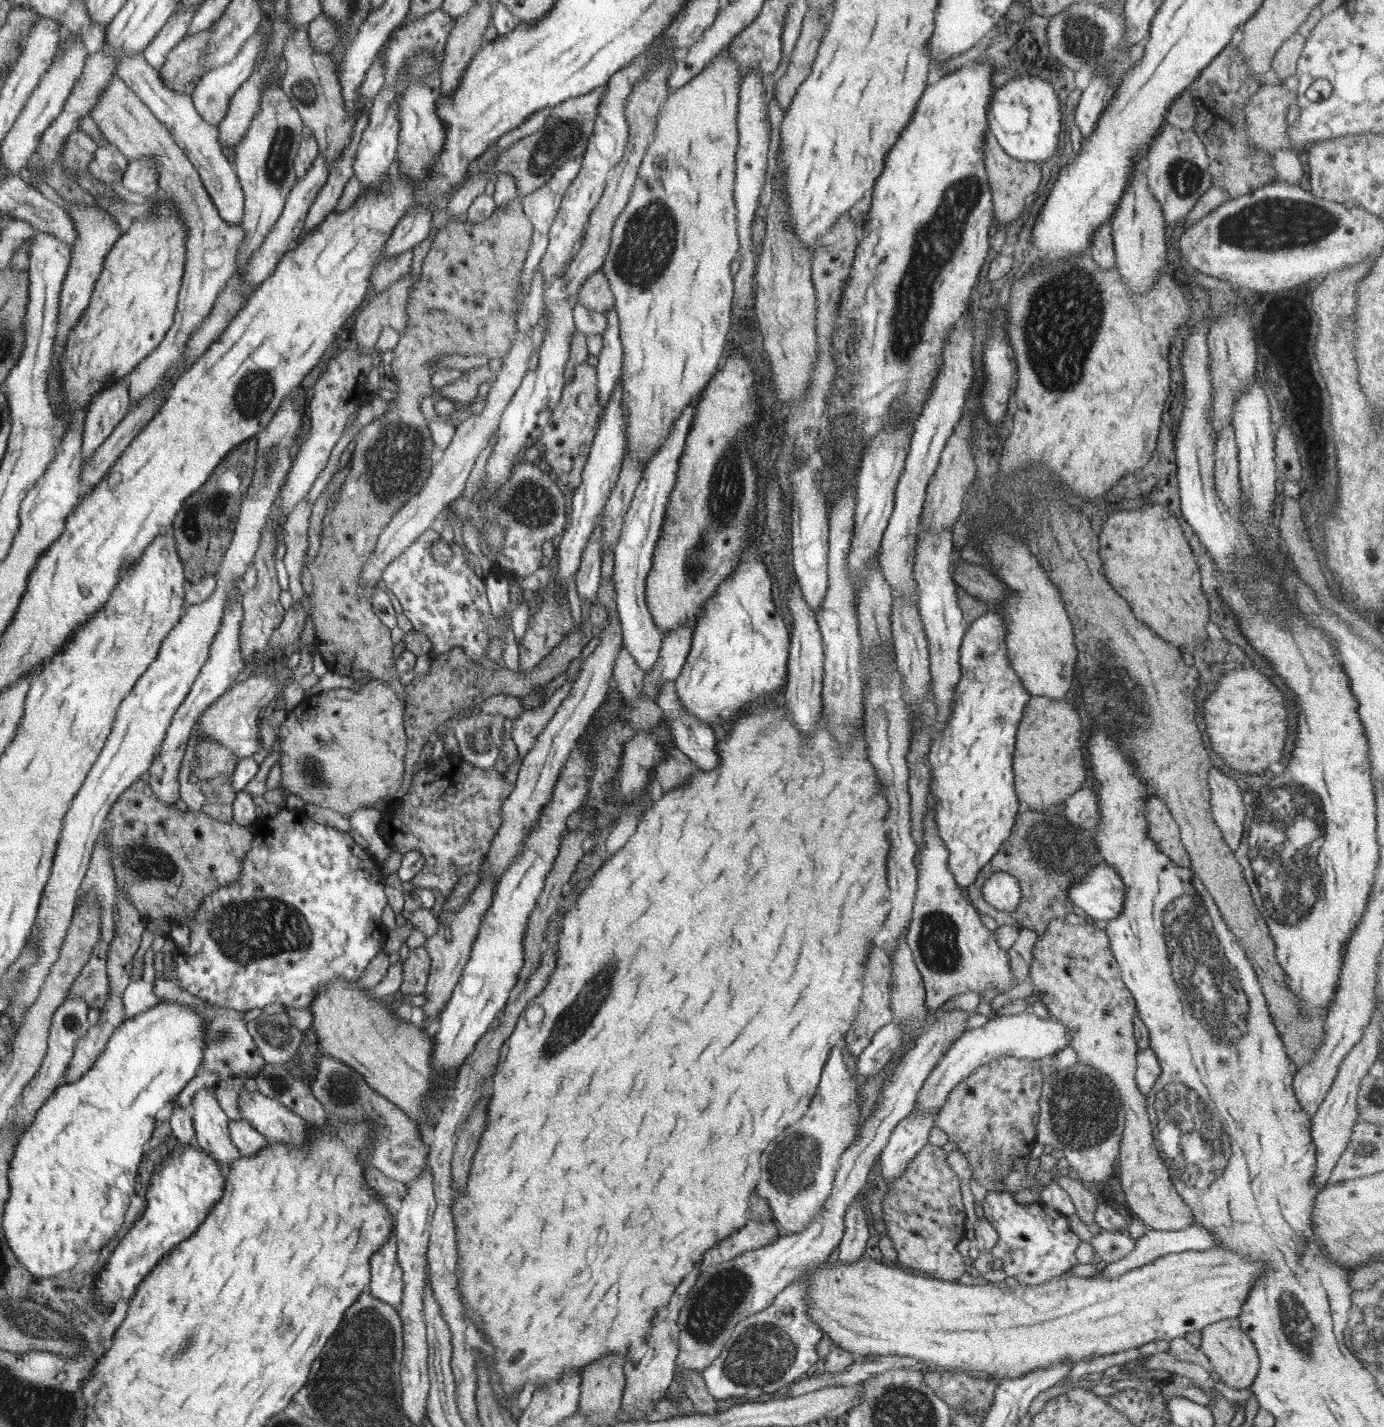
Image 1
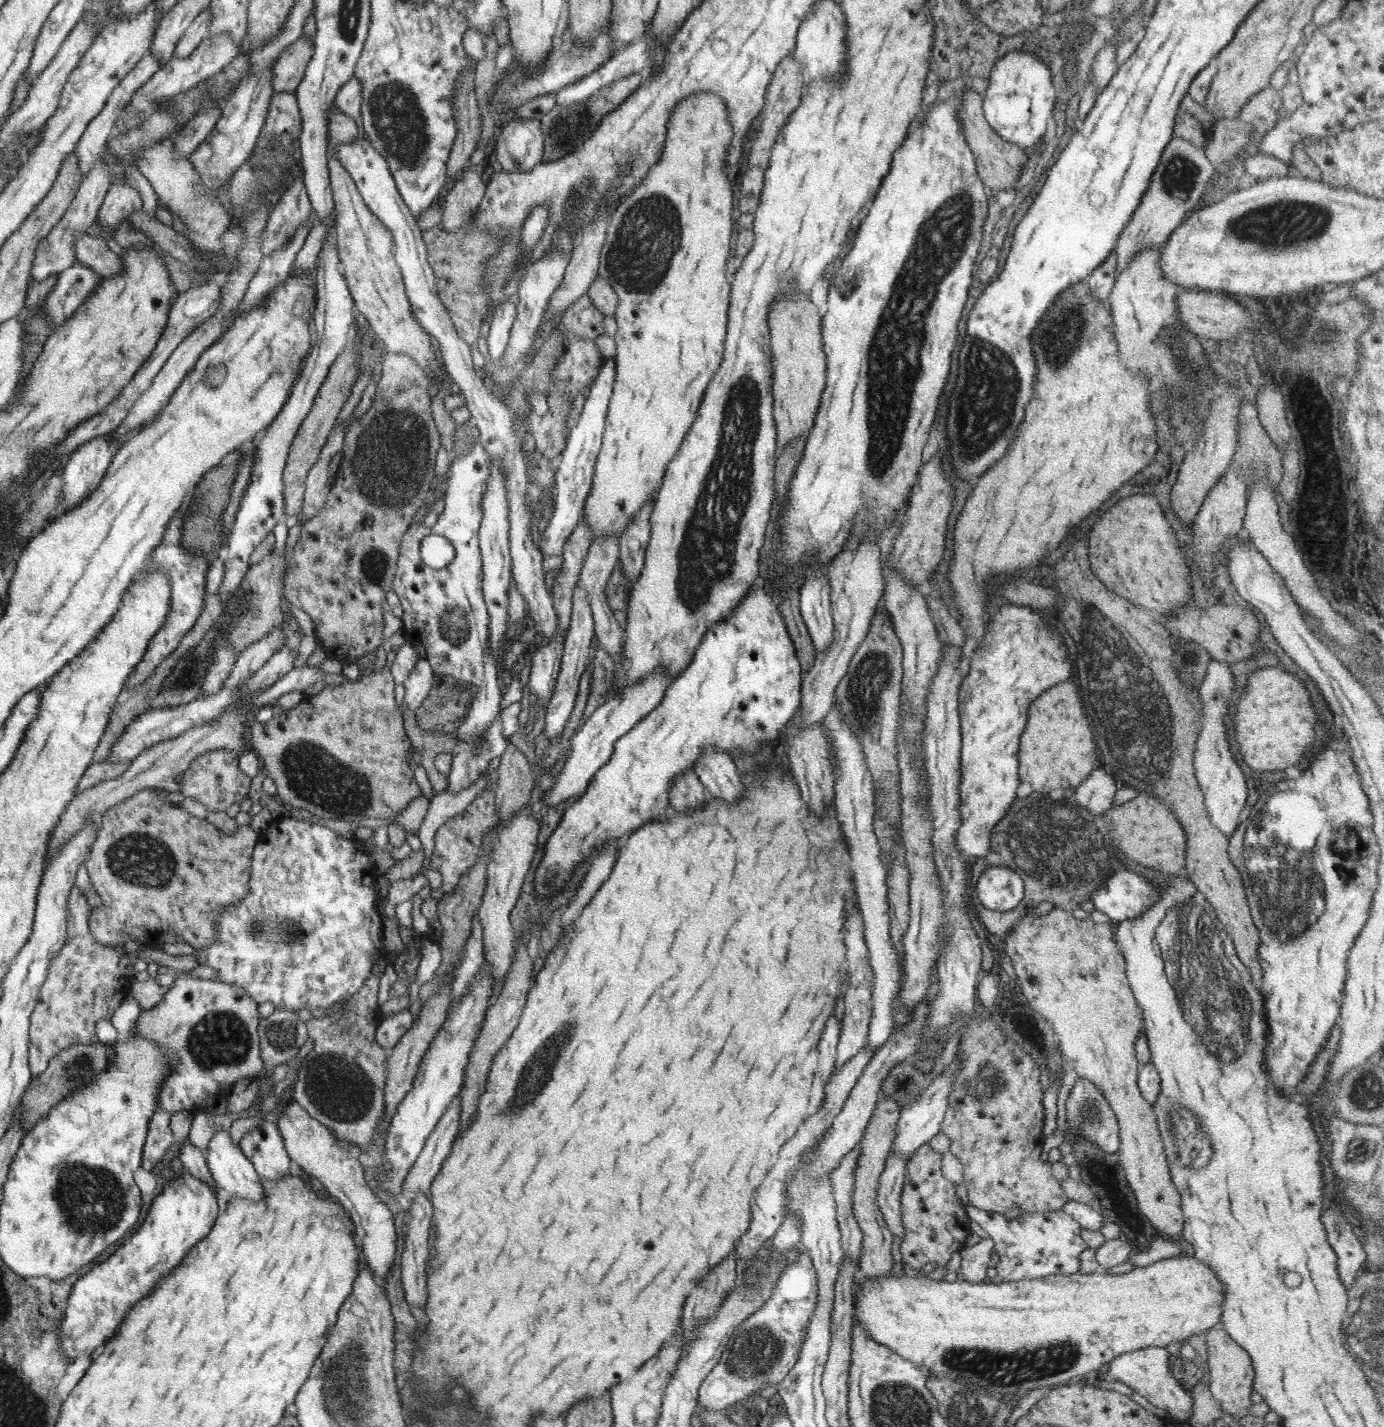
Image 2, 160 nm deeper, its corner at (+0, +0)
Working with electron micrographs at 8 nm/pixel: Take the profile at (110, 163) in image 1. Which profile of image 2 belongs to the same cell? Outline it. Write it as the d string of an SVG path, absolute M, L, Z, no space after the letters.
M96 160L91 170L82 177L80 187L77 188L76 195L72 199L72 203L68 205L64 215L61 216L59 222L55 223L51 231L40 240L33 253L32 267L29 271L28 280L45 280L48 276L64 271L67 267L71 267L75 262L74 242L80 234L86 234L89 226L96 220L96 212L99 205L102 204L103 198L111 183L109 182L108 172L104 162Z

